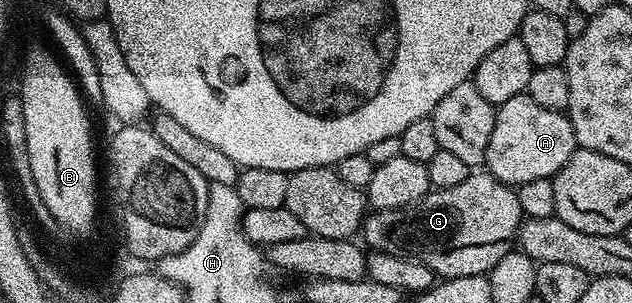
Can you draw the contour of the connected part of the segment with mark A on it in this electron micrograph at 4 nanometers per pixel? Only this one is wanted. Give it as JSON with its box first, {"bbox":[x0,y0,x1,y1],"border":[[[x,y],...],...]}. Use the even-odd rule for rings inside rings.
{"bbox":[484,94,578,186],"border":[[[523,94],[497,105],[484,168],[497,180],[511,186],[536,182],[536,178],[549,180],[578,149],[578,139],[572,130],[569,115],[548,110],[528,94]]]}

